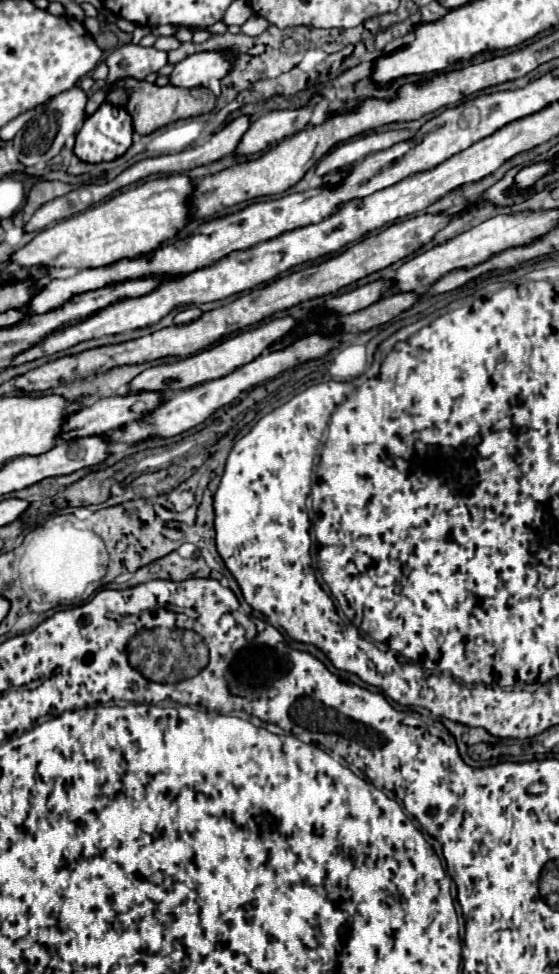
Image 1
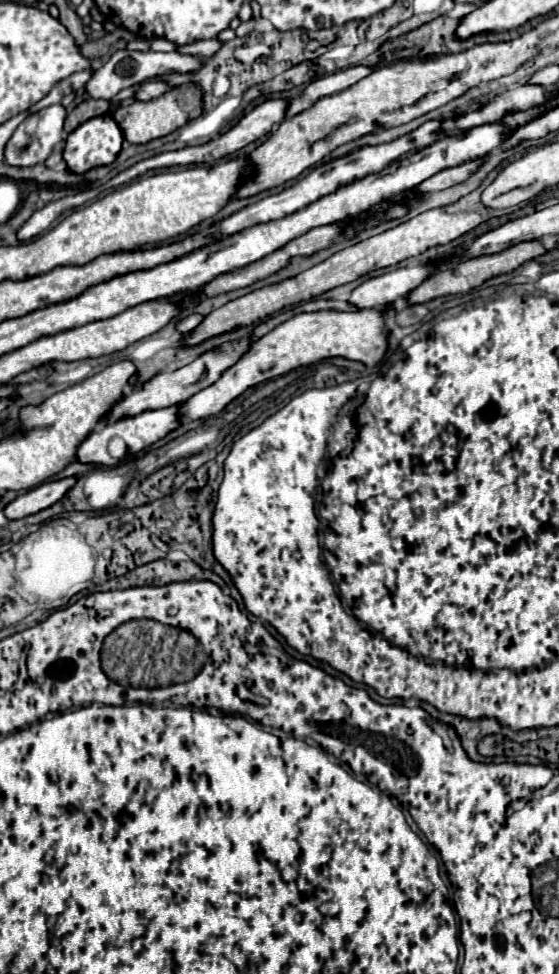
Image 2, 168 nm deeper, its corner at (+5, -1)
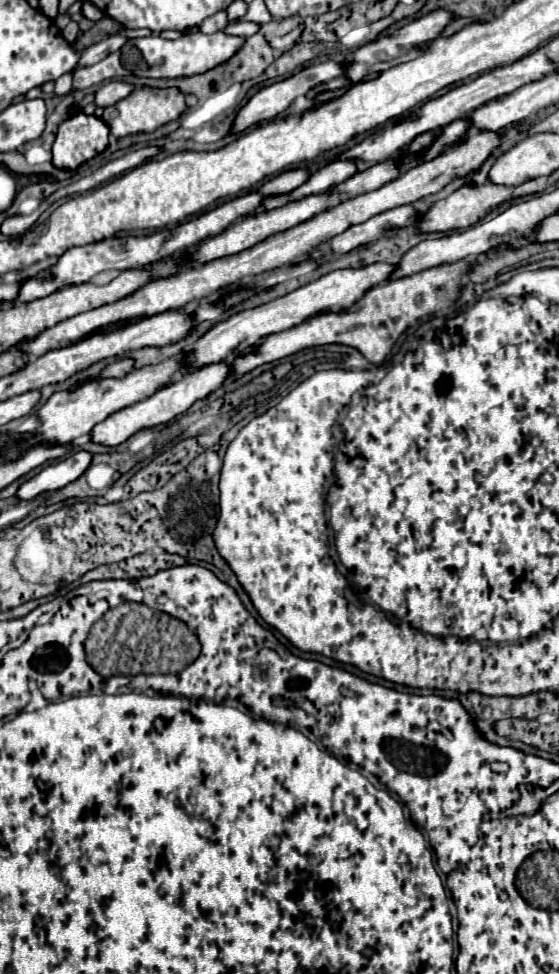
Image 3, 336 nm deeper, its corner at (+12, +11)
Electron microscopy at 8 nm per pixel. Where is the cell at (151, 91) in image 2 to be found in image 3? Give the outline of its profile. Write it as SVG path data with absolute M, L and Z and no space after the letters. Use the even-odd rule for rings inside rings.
M110 81L106 85L102 85L98 91L96 91L96 99L94 103L98 107L108 107L108 105L114 105L116 101L128 97L136 87L132 83L126 83L126 81Z

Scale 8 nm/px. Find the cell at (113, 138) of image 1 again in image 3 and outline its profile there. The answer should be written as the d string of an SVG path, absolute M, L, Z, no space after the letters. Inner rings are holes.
M82 111L76 113L58 127L56 141L52 145L54 167L76 169L106 149L108 135L110 129L100 117L86 115Z

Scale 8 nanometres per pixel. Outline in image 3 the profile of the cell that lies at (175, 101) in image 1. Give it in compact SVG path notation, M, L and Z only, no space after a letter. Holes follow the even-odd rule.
M140 87L140 89L134 89L126 99L106 107L102 113L102 119L110 127L112 135L126 137L132 133L150 133L158 129L160 125L178 119L184 109L186 109L186 95L180 89L176 87L166 87L166 89Z

